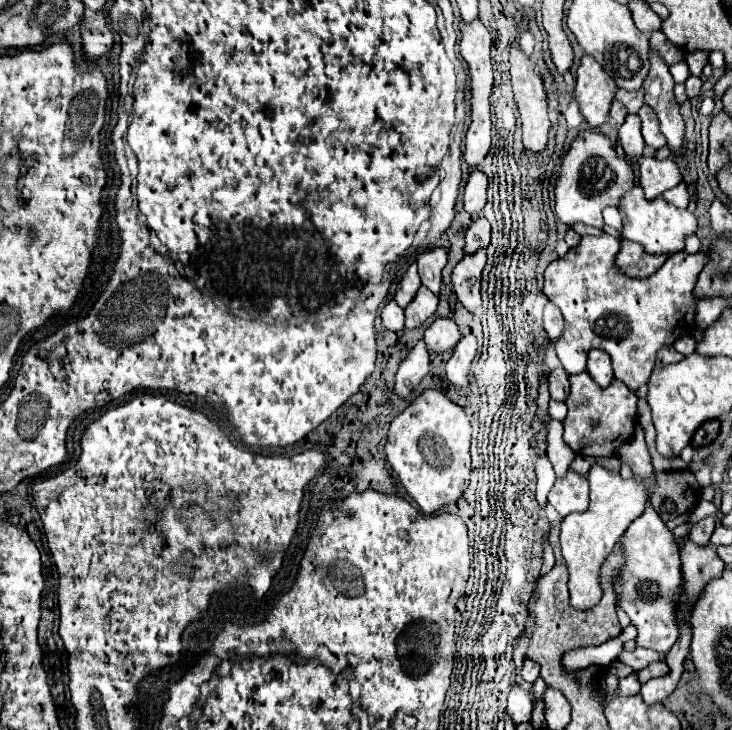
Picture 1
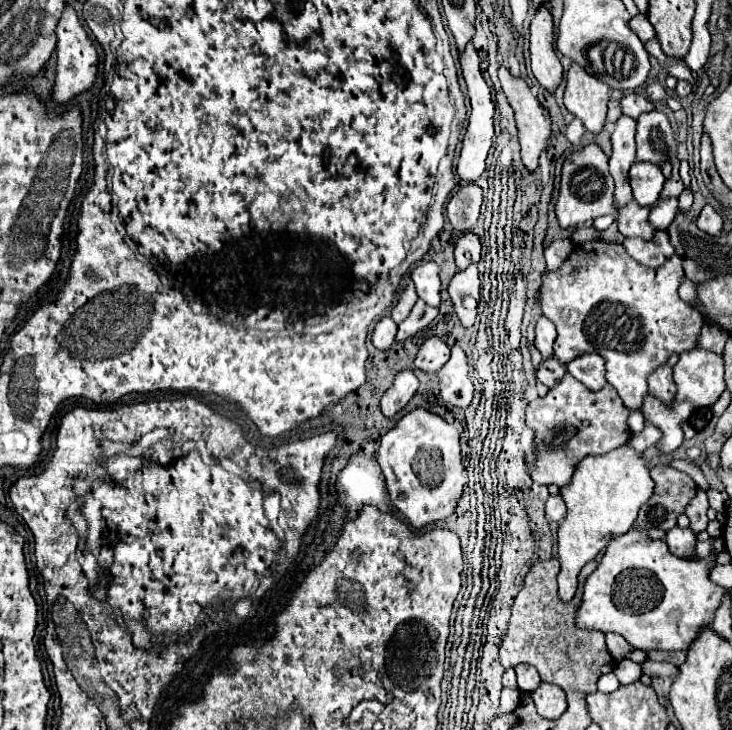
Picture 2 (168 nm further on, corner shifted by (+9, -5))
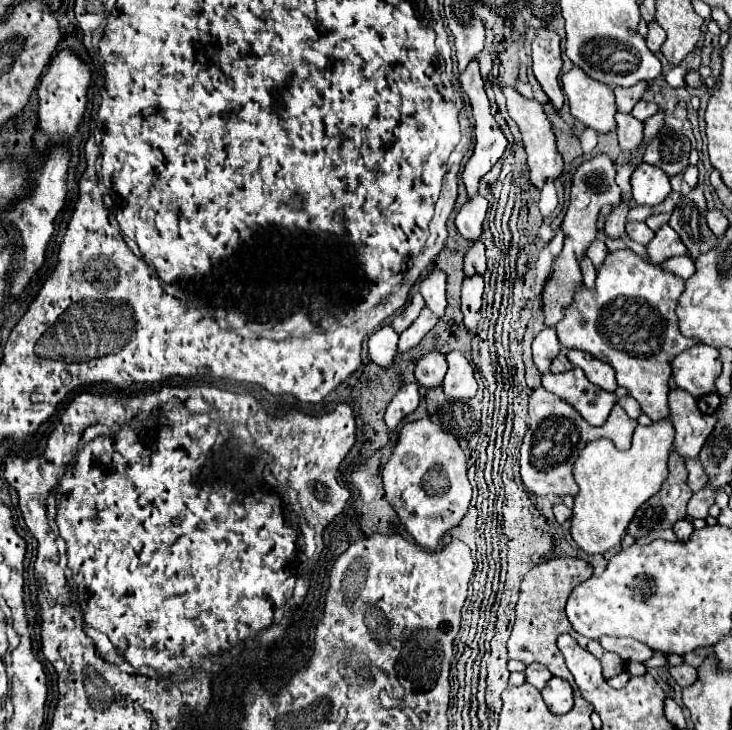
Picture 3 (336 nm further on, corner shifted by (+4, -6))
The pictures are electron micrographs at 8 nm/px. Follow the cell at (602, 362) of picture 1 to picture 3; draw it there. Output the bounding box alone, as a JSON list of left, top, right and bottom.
[567,350,617,392]

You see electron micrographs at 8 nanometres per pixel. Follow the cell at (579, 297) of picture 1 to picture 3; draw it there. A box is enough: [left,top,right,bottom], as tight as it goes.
[555,252,699,422]

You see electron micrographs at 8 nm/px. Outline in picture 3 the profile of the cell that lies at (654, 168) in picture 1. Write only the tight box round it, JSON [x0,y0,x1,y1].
[631,162,671,206]

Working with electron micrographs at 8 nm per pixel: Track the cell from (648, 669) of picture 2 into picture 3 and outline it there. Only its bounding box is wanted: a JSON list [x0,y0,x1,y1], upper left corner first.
[669,664,697,688]

